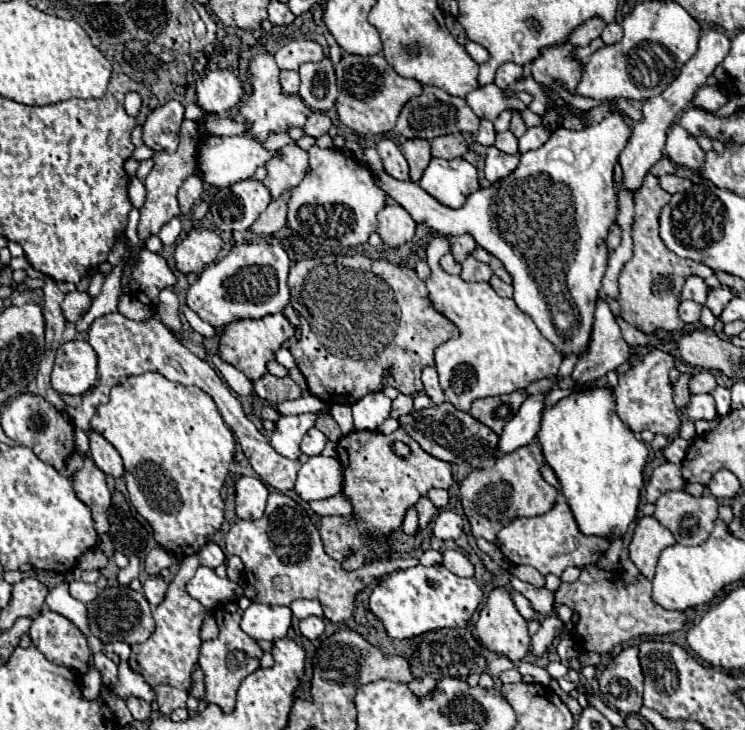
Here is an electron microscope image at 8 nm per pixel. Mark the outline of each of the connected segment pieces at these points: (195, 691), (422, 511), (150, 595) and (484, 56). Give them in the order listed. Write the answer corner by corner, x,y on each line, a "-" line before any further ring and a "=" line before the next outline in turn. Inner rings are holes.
197,664
197,666
195,666
195,670
193,670
191,689
188,694
195,698
203,698
203,694
205,694
205,684
203,684
203,670
199,668
199,664
=
421,496
417,500
417,512
419,512
419,530
423,530
429,524
429,520
437,514
437,508
431,504
427,496
=
151,576
149,580
143,582
143,592
145,592
149,604
151,604
151,606
157,606
157,604
161,604
161,600
165,598
167,582
165,582
161,576
=
467,42
467,44
465,44
465,50
471,54
471,58
473,58
477,64
483,64
483,62
489,60
489,52
487,52
481,44
477,44
477,42

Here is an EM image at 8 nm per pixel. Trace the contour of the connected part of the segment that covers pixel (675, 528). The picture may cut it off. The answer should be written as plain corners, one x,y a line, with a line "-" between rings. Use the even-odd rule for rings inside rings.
673,490
655,502
653,516
675,536
677,544
699,546
713,532
717,508
713,496
695,498
685,490

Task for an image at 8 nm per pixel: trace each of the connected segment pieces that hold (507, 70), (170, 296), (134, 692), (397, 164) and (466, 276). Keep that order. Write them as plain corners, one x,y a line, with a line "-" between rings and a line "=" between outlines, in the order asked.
505,62
505,64
501,64
499,68
497,68
497,74
495,74
495,82
497,82
497,86
501,86
501,88
505,88
505,86
509,86
509,84
513,84
519,76
521,76
521,66
519,64
513,64
513,62
=
165,288
159,294
159,304
155,306
155,316
177,336
181,338
183,334
183,324
179,318
179,300
173,292
173,288
=
121,662
119,664
119,682
115,686
111,686
111,690
121,696
121,698
127,698
127,696
137,696
137,698
153,698
155,700
155,694
153,694
153,688
147,686
143,682
143,678
139,674
135,674
127,662
=
389,138
381,140
377,144
377,152
383,160
383,168
387,174
391,174
397,180
409,180
409,164
393,140
389,140
=
467,258
463,264
461,264
461,274
459,274
463,280
467,282
489,282
489,278
493,276
491,268
483,262
477,262
475,258

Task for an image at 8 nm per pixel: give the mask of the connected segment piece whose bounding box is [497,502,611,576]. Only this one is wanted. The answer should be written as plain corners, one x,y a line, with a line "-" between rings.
557,502
543,516
515,518
511,524
503,526
497,532
497,542
501,546
501,552
505,552
511,564
529,564
537,568
541,574
557,574
557,576
561,576
561,572
569,566
583,568
595,564
611,544
607,538
593,538
581,534
567,502

